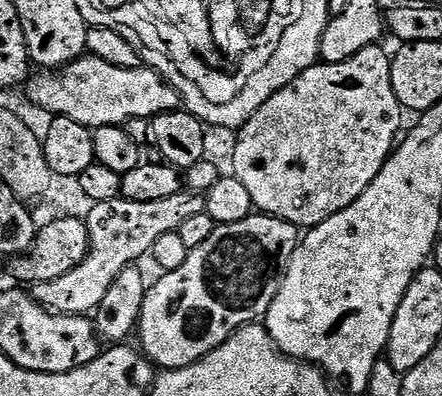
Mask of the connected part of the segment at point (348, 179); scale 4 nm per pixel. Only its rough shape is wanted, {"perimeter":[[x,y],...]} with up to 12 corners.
{"perimeter":[[375,45],[307,66],[237,132],[233,178],[309,229],[390,157]]}

